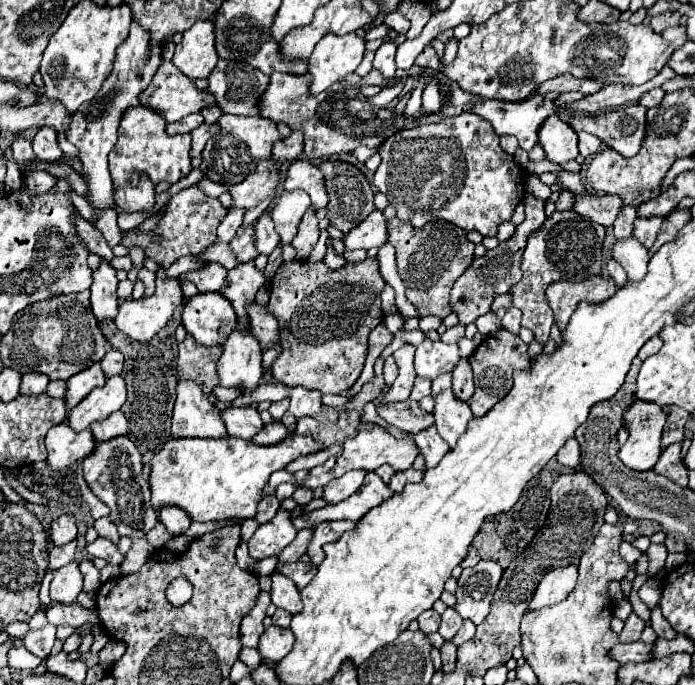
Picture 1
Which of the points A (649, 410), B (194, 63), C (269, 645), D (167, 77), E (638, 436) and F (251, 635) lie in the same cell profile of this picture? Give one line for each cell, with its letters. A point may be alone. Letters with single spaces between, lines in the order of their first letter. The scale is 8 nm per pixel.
A E
B
C
D
F

